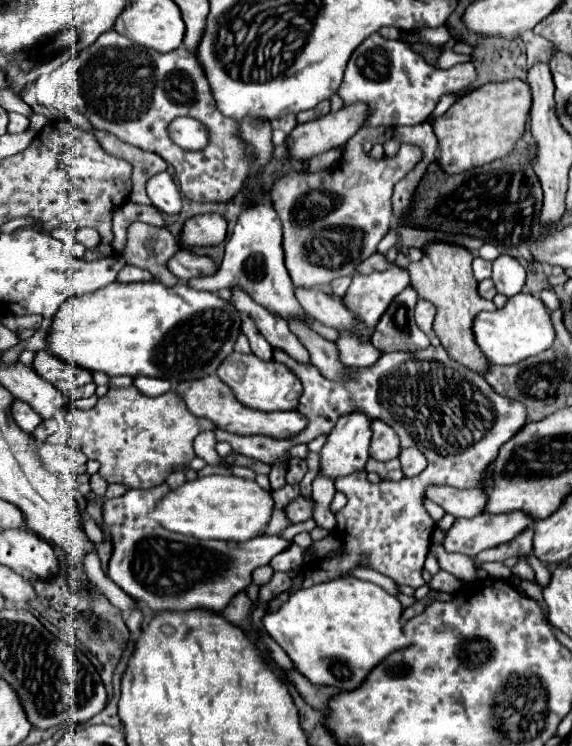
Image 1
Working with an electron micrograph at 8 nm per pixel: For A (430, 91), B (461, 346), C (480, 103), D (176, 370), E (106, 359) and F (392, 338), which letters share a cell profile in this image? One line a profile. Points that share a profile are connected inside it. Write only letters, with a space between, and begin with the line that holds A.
A
B
C
D E
F

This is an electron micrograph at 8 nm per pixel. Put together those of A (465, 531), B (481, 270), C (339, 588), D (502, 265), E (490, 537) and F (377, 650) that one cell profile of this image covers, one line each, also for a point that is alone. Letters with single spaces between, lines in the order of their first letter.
A E
B
C F
D

